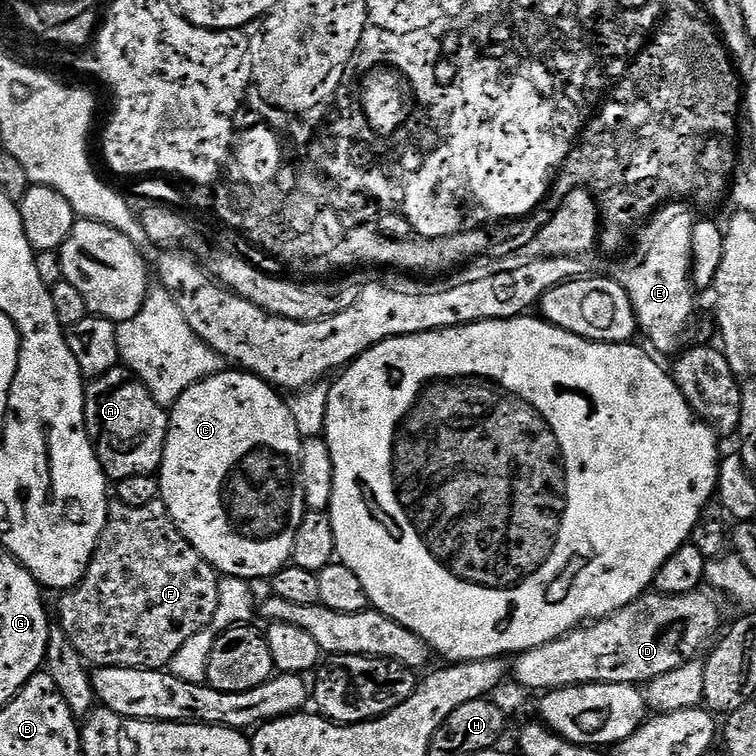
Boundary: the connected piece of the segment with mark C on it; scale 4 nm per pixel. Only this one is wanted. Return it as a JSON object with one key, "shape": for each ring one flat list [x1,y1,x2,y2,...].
{"shape":[[221,370,216,376,207,376,200,380,190,390,182,394,176,403,171,405,168,418,168,437,164,447,164,457,160,463,158,479,160,482,160,499,172,515,172,521,178,526,178,530,210,562,217,573,224,576,237,576,249,582,257,582,265,576,271,578,278,570,282,570,292,559,294,550,294,534,298,534,298,526,302,526,302,518,305,514,304,491,300,481,300,455,302,454,302,437,297,417,290,407,287,399,283,400,281,393,272,385,267,384,261,376,254,376,243,370]]}

